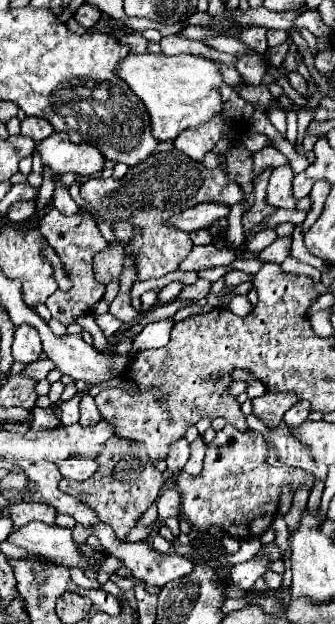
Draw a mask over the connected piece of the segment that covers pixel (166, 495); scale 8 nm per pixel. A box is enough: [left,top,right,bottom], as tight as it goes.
[158,487,180,521]

